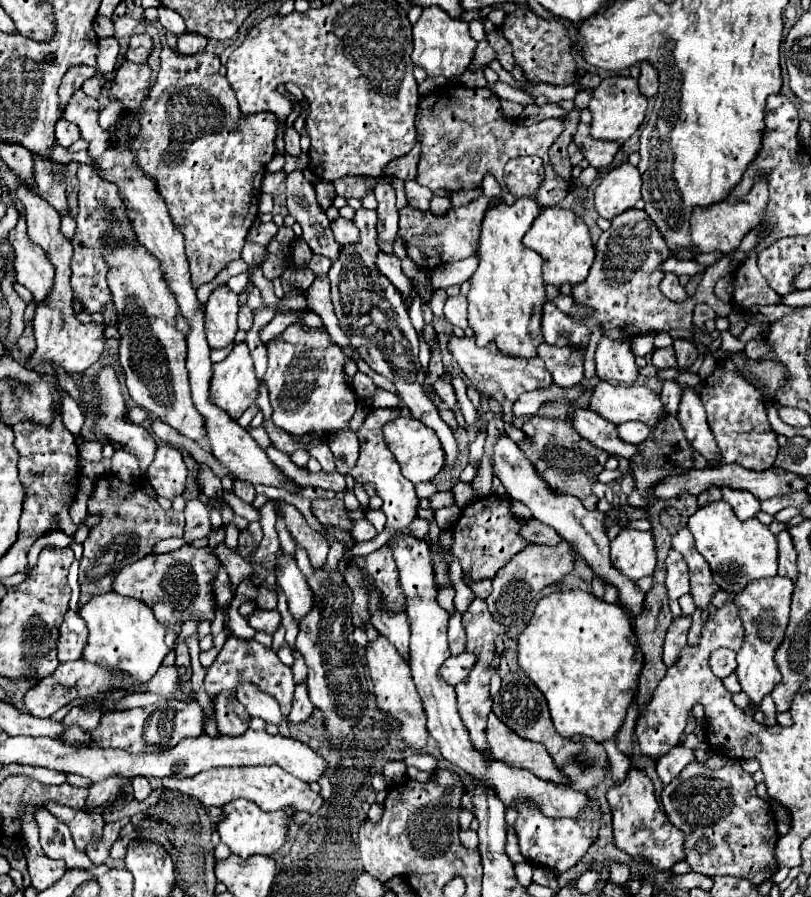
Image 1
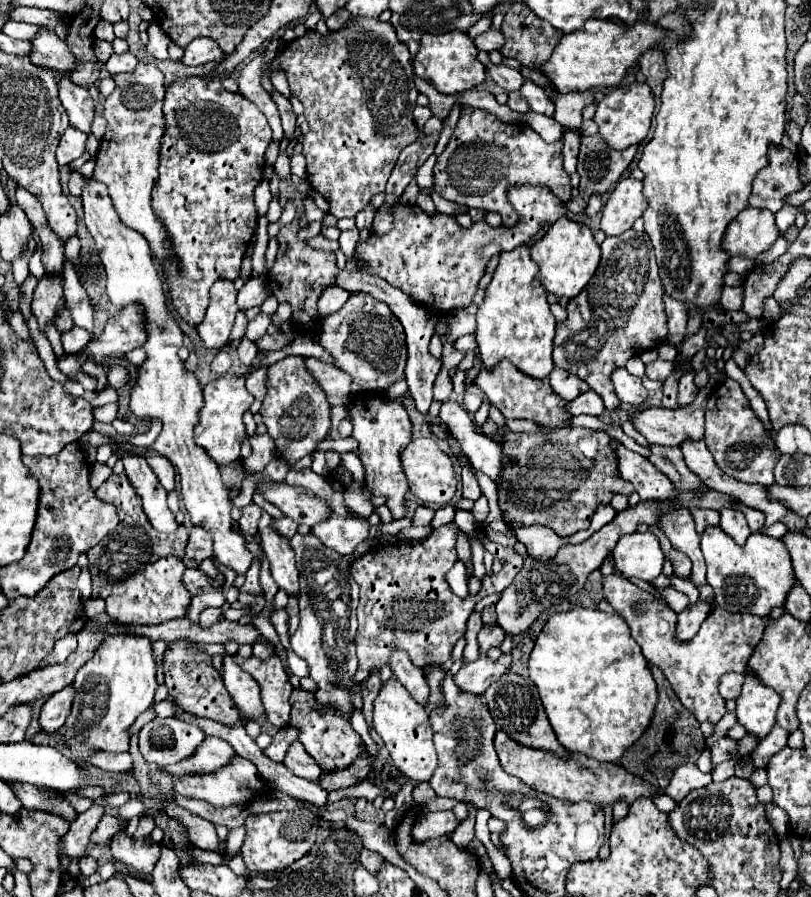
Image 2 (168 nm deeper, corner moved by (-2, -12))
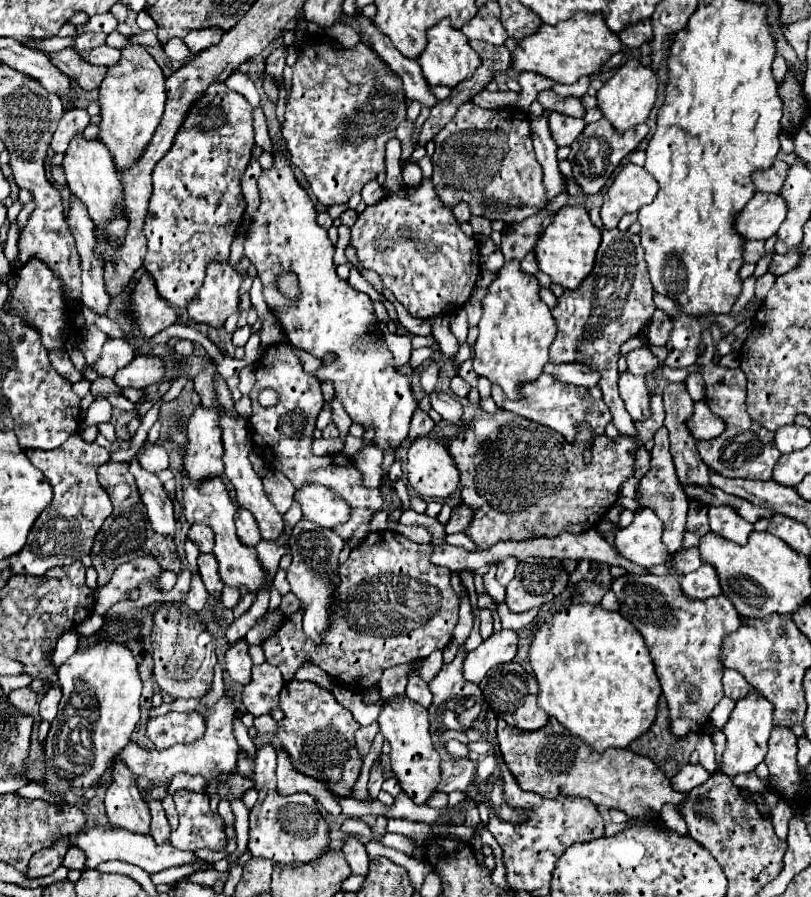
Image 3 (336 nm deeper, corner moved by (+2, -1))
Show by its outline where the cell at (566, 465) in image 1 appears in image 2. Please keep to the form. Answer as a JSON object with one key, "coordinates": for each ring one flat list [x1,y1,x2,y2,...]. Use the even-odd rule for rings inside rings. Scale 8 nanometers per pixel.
{"coordinates":[[560,428,556,432,532,432,514,434,504,430,504,472,498,482,498,504,504,512,508,526,550,526,558,536,566,538,578,530,590,526,590,520,600,504,608,504,614,494,632,494,634,486,618,476,618,464,610,446,610,436,606,432,596,432,588,428]]}

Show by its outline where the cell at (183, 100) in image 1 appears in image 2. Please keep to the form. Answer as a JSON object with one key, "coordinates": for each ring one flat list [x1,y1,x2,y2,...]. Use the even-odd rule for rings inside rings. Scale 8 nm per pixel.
{"coordinates":[[186,76,174,80,164,96,166,132,160,140,160,166,154,188,154,210,166,224,180,266,166,266,170,280,170,300,176,312,190,326,202,322,208,306,210,286,224,278,236,280,244,252,256,232,258,212,254,206,254,188,264,178,264,152,272,142,272,130,266,116,238,92,222,88,220,76]]}

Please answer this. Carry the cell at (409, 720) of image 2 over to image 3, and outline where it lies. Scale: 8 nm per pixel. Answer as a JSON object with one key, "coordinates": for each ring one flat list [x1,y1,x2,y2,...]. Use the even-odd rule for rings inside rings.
{"coordinates":[[404,695,392,697,392,701,380,711,378,717,380,733,390,743,390,767,396,775,400,789,416,803,426,805,432,793,440,783,440,755,432,745,432,737,428,731,428,711,422,705,406,699]]}

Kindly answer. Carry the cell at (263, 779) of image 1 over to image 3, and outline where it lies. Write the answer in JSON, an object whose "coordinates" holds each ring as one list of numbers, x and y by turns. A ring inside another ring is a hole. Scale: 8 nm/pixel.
{"coordinates":[[220,697,218,703,212,705,212,707,198,703,196,711,204,717,204,723,206,723,206,731,204,731,202,739,198,739,194,743,174,745,174,747,164,749,164,751,142,749,136,743,128,743,122,749,122,755,118,755,116,759,126,761,126,765,130,767,130,771,134,775,146,775,156,785,170,781,178,773,202,775,202,777,208,777,208,779,218,779,218,775,230,773,234,763,236,763,236,757,238,757,238,743,236,743,234,733,232,733,232,719,234,719,234,711,236,711,234,703,228,697]]}

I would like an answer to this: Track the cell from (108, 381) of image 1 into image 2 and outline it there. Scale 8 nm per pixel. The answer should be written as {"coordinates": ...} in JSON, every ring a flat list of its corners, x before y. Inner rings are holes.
{"coordinates":[[124,456,124,472,134,486,136,494,142,498,144,512,150,524,160,532,174,532,178,528,174,514,166,504,166,490,158,482,158,476,146,462,146,456]]}

